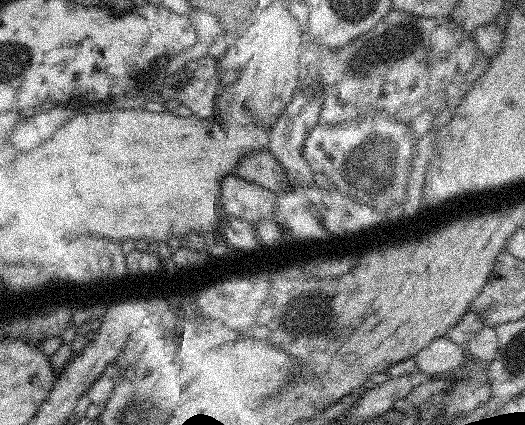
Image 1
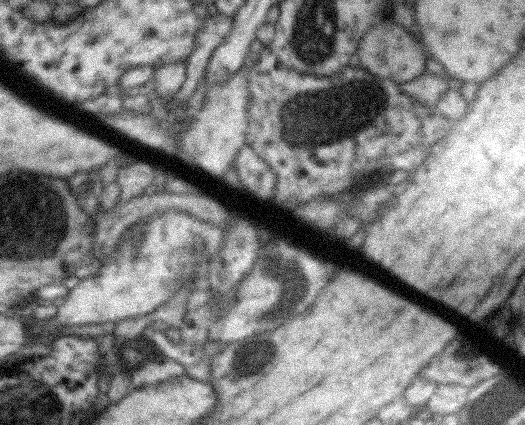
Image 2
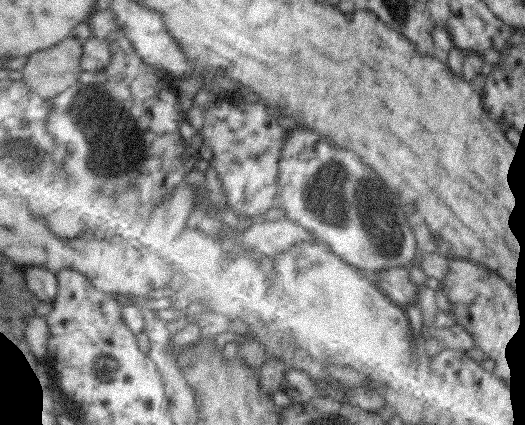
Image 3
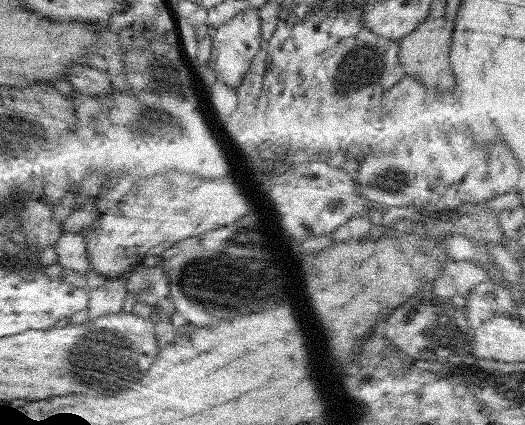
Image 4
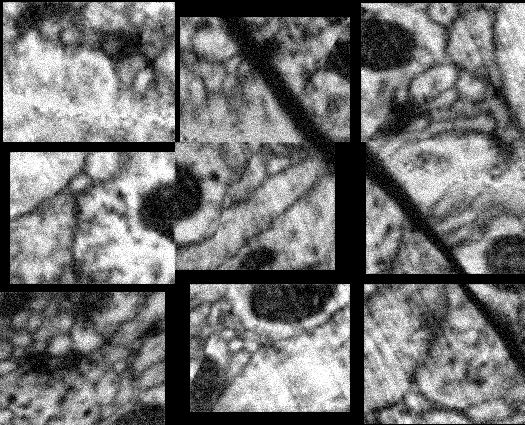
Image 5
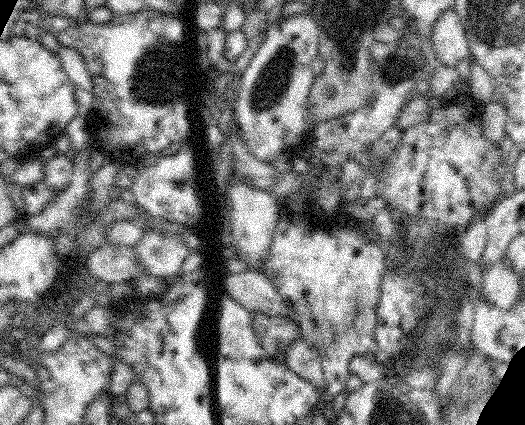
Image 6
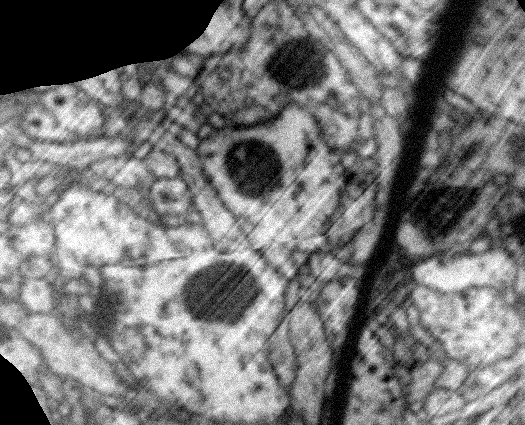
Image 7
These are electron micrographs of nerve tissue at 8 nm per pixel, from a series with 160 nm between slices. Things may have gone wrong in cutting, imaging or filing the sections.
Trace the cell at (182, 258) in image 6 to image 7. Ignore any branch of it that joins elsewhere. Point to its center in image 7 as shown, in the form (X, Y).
(173, 198)

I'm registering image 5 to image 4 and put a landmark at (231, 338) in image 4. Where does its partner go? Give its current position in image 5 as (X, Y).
(307, 336)

